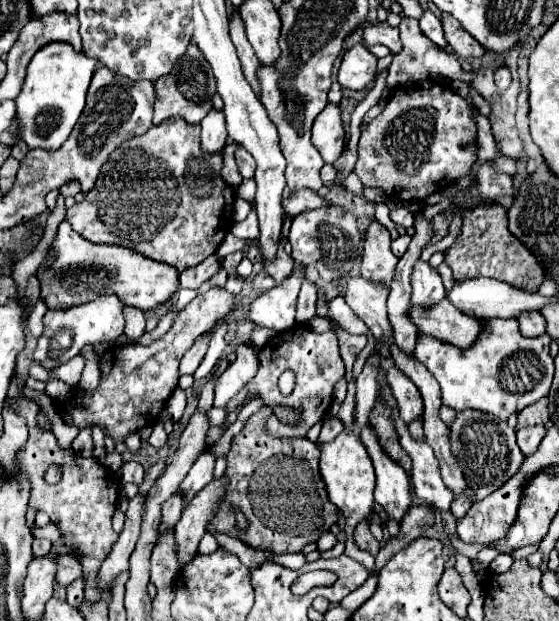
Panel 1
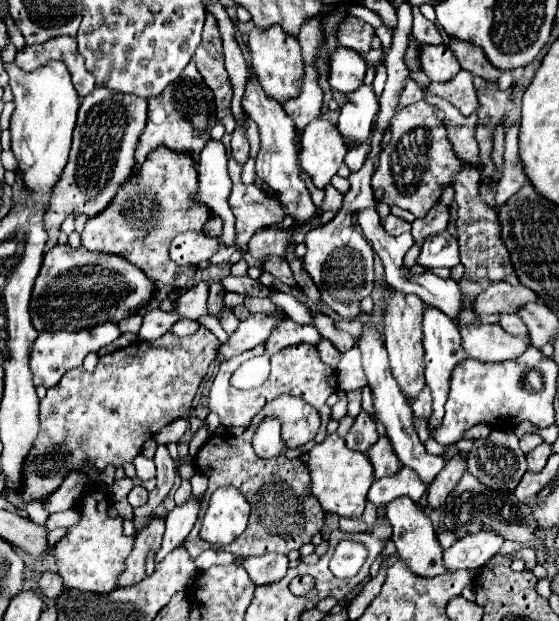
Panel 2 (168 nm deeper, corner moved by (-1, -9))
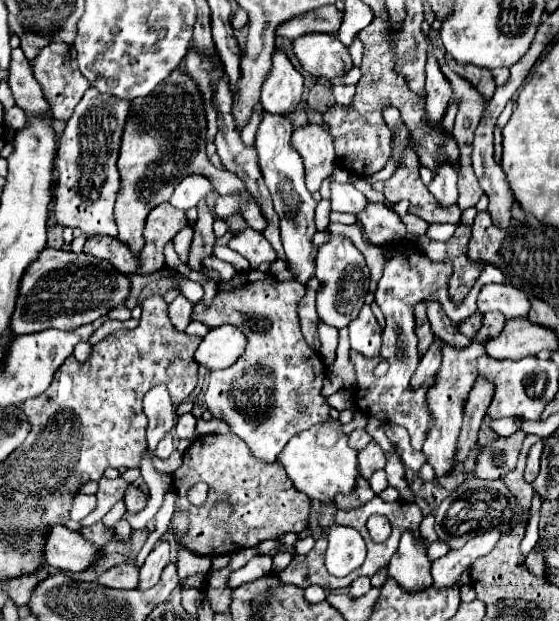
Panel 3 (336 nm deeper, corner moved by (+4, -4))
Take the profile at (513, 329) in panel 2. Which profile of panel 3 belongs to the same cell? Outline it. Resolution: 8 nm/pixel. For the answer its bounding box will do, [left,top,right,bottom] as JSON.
[474,313,506,341]

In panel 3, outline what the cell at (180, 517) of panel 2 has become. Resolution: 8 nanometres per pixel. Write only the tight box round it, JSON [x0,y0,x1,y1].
[138,541,170,589]

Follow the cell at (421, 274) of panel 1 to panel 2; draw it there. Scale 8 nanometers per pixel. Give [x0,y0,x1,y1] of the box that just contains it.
[423,306,469,432]

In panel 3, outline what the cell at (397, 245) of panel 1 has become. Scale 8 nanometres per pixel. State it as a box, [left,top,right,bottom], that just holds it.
[426,223,456,241]

